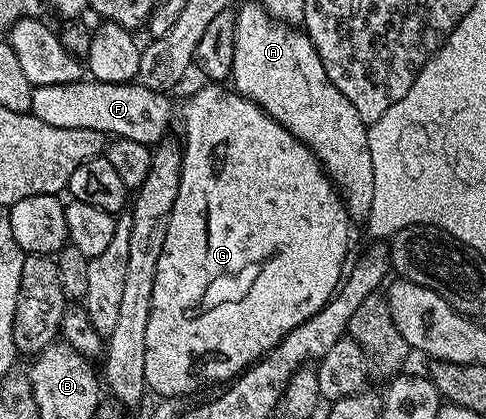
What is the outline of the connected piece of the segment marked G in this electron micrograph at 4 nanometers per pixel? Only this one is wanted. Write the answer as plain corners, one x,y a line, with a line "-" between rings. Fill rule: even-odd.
204,84
197,94
192,94
184,102
184,107
179,107
178,114
184,117
184,142
182,141
182,172
180,173
180,183
178,184
178,198
174,200
172,214
168,218
166,228
166,244
162,244
162,256
158,256
158,270
154,272
154,294
152,296
152,307
150,308
150,320
146,324
146,376
144,381
147,389
152,390
164,400
180,400
183,394
192,394
196,390
199,382
222,382
236,378
243,373
250,365
259,361
264,355
271,352
273,348
294,328
298,328
306,320
310,320
315,313
318,313
324,305
331,301
342,282
342,275
345,273
344,257
348,254
348,225
350,219
348,211
344,209
344,200
340,196
339,190
332,184
332,179
324,172
324,167
312,154
312,150
306,144
302,144
294,137
289,130
282,128
280,124
267,114
258,104
254,104
250,99
244,98
236,93
235,89
224,84

